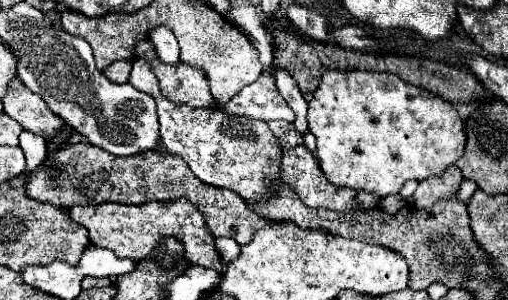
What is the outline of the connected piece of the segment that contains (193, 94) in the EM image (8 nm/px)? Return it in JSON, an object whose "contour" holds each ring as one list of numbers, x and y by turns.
{"contour":[[149,39,135,43,133,55,135,59,145,59,151,65,155,77,159,79,159,89,163,97,167,97,171,103,189,105,193,109,219,105,209,91,209,83,201,67,191,67,183,61,179,61,177,65,167,65,159,61]]}

